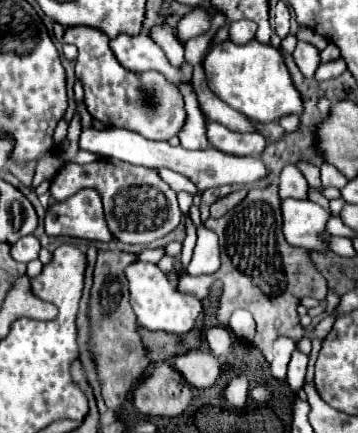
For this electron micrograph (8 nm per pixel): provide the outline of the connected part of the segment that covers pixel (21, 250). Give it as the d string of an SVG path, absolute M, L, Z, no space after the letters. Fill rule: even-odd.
M27 236L27 238L19 238L19 242L11 244L11 256L17 262L31 262L39 256L39 240L35 236Z

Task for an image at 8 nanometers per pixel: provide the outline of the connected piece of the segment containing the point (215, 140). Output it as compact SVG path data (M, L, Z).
M207 122L206 129L209 144L225 154L259 156L267 144L259 132L233 132L217 122Z

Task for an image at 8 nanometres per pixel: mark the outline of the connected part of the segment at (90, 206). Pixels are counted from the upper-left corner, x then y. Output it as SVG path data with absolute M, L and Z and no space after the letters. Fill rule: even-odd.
M81 188L63 202L55 202L45 216L49 236L75 236L97 242L115 240L107 228L103 204L93 188Z

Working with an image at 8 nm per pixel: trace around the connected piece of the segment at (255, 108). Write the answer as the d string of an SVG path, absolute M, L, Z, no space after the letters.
M229 40L215 44L203 62L207 86L233 110L257 122L279 120L287 114L301 114L301 96L295 90L283 56L271 44L249 40L247 44L233 44Z

